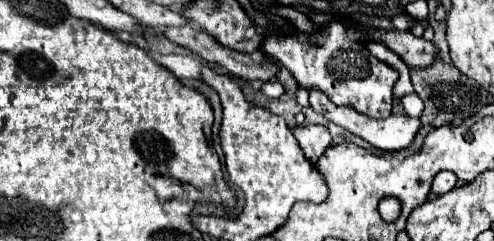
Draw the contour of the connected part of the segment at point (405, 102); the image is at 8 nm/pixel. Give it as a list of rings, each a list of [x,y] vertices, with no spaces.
[[[417,93],[403,95],[403,97],[401,97],[401,105],[403,105],[403,109],[405,109],[407,115],[411,115],[411,117],[421,117],[423,101],[421,101],[421,97],[417,97]]]

